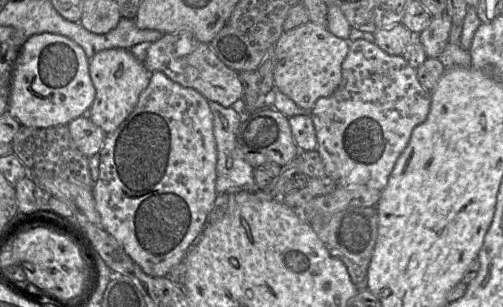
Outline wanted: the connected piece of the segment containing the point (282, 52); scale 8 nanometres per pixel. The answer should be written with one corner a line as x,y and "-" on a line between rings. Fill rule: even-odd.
311,21
283,32
275,44
274,86
299,107
311,111
319,98
332,95
338,88
349,44

